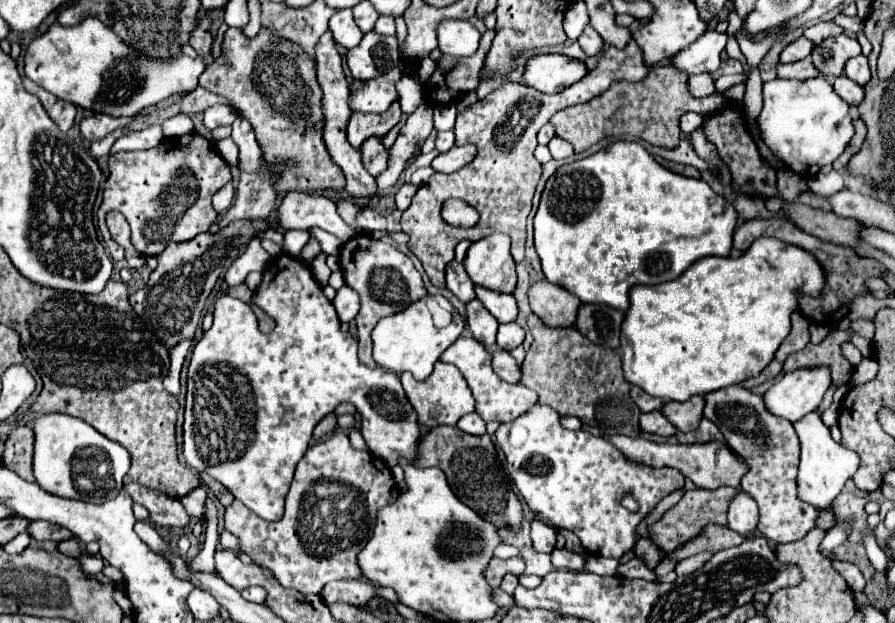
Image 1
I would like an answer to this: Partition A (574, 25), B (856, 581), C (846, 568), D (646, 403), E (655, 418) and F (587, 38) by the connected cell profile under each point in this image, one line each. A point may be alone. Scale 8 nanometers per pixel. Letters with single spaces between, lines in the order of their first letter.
A
B C
D
E
F

